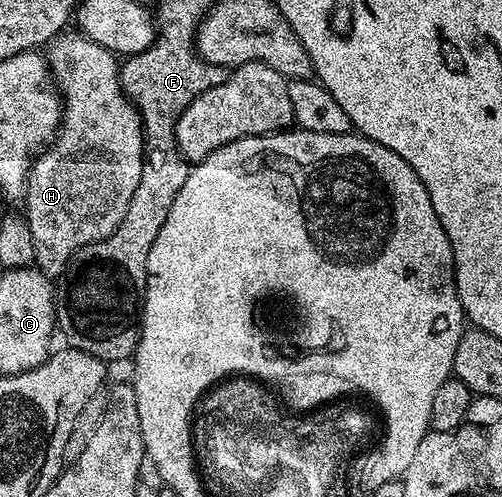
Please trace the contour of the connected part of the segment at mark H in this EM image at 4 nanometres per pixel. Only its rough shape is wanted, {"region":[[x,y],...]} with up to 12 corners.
{"region":[[48,46],[60,133],[31,161],[34,262],[116,232],[144,161],[114,51]]}

